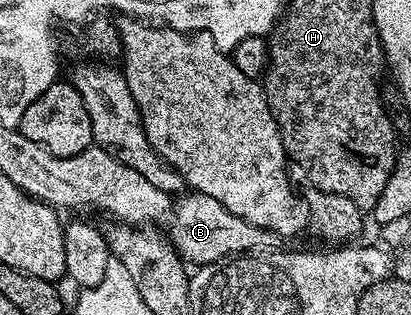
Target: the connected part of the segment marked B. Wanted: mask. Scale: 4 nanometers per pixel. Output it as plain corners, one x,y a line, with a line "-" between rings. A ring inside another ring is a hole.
193,191
183,192
173,202
169,221
169,244
183,262
194,267
223,261
225,257
241,257
243,253
270,251
280,241
275,233
256,227
256,223
248,223
248,219
240,219
240,215
232,215
232,211
216,203
216,199

